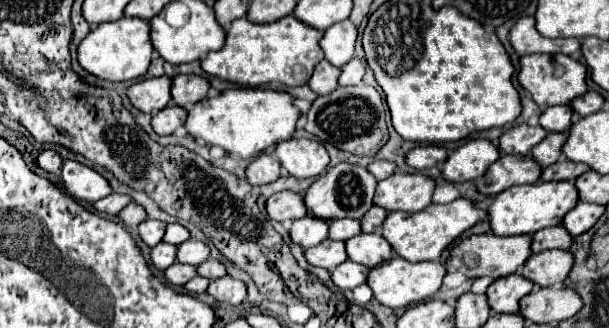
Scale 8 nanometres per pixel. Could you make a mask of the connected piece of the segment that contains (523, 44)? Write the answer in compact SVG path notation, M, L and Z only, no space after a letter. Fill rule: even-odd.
M521 17L509 35L509 41L517 55L529 53L565 53L571 55L581 49L579 39L549 39L543 37L535 27L535 17Z

